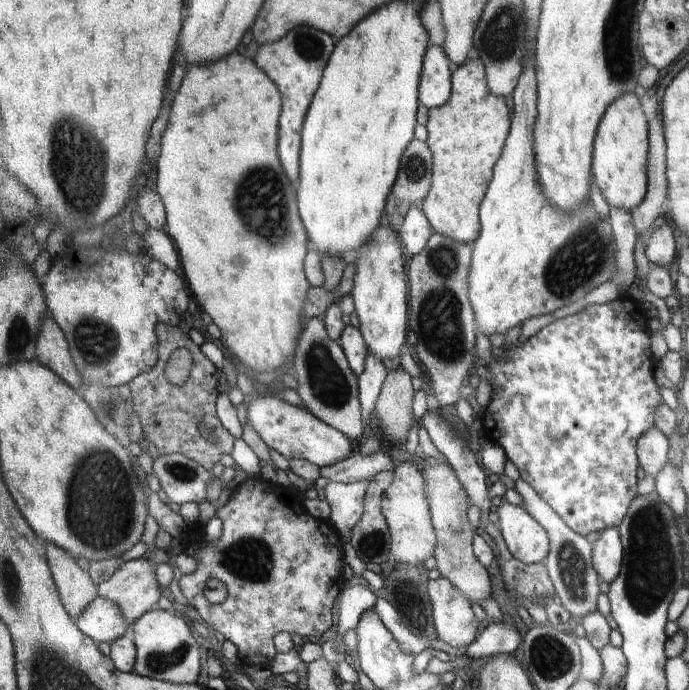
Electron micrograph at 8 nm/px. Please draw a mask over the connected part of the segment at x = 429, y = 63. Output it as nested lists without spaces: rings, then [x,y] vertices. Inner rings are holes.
[[[432,46],[432,52],[428,52],[428,60],[424,60],[424,88],[420,88],[420,104],[427,109],[441,107],[451,98],[451,75],[453,67],[451,59],[440,46]]]

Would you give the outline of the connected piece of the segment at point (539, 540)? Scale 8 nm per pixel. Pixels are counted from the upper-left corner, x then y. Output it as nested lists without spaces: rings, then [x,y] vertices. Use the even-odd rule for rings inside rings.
[[[505,500],[496,512],[496,524],[510,554],[524,564],[542,563],[550,550],[548,534],[544,527],[522,506],[511,505]]]

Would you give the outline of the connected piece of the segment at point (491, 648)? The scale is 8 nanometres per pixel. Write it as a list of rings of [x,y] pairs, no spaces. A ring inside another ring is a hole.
[[[503,622],[488,625],[478,638],[468,646],[463,656],[476,659],[493,657],[497,654],[510,654],[518,650],[522,644],[522,636],[516,626],[510,626]]]

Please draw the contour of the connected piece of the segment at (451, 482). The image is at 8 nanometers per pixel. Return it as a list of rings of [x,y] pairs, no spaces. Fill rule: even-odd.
[[[438,461],[436,466],[426,464],[421,467],[422,476],[426,480],[426,498],[430,506],[431,522],[436,534],[436,546],[434,558],[437,562],[437,569],[442,578],[450,580],[456,588],[463,592],[471,604],[482,606],[486,604],[490,596],[490,582],[484,565],[475,554],[472,554],[472,538],[474,530],[468,522],[468,508],[471,500],[468,493],[460,484],[455,469],[449,462]]]

